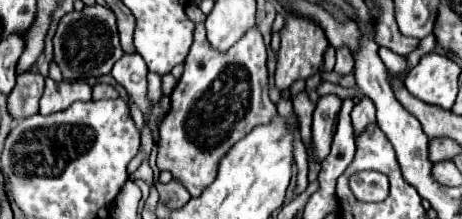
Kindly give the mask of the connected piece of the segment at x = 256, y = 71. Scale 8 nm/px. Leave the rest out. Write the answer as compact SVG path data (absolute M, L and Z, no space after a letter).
M205 23L195 25L195 39L185 57L185 71L171 93L171 109L159 125L159 171L169 171L191 197L199 197L217 175L219 159L243 139L255 125L269 123L277 115L267 95L267 47L257 25L225 53L213 49L205 35Z

